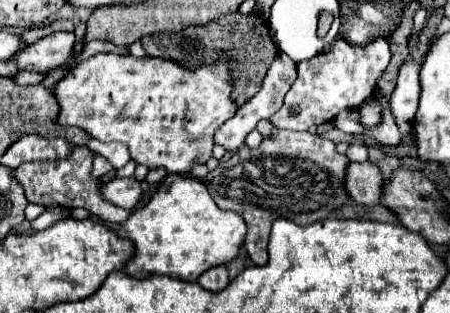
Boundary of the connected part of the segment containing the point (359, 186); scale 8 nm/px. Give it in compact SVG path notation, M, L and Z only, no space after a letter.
M350 162L344 188L348 190L348 196L356 204L380 204L382 198L382 174L380 170L370 162Z

